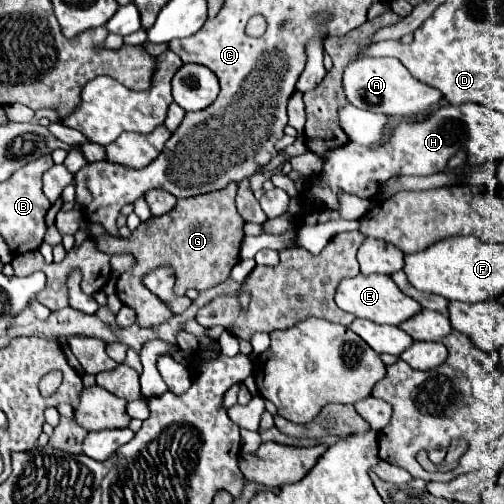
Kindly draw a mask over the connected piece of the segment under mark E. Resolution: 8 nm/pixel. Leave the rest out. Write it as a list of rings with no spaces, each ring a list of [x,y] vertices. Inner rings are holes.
[[[358,274],[356,278],[346,278],[340,282],[338,290],[336,290],[336,304],[358,316],[358,318],[366,318],[366,320],[372,320],[372,322],[378,322],[378,324],[392,324],[392,326],[400,326],[402,322],[406,322],[408,318],[412,318],[414,314],[418,314],[422,310],[422,306],[406,296],[390,276],[384,276],[384,274],[372,274],[372,276],[364,276],[364,274]]]

